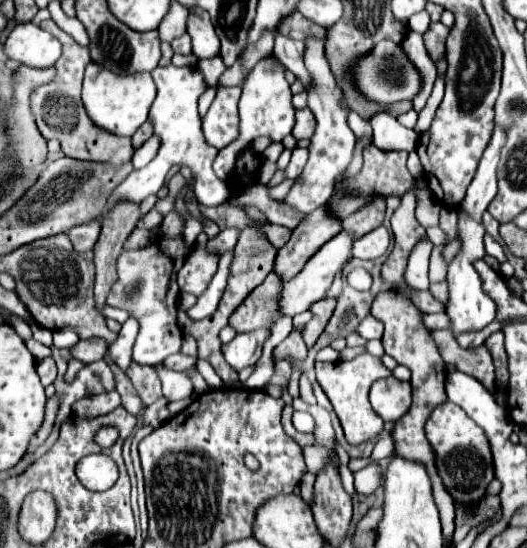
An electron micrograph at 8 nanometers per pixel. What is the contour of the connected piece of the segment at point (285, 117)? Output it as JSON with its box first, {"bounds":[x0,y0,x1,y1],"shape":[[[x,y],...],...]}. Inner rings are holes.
{"bounds":[212,57,294,181],"shape":[[[264,57],[246,77],[242,85],[242,97],[238,109],[240,109],[240,137],[234,143],[224,147],[222,151],[218,151],[212,163],[212,169],[218,173],[222,181],[230,180],[235,169],[236,153],[244,149],[252,139],[266,135],[272,141],[282,141],[286,135],[290,135],[294,127],[294,105],[292,105],[290,83],[286,81],[286,67],[276,57],[270,59]]]}

